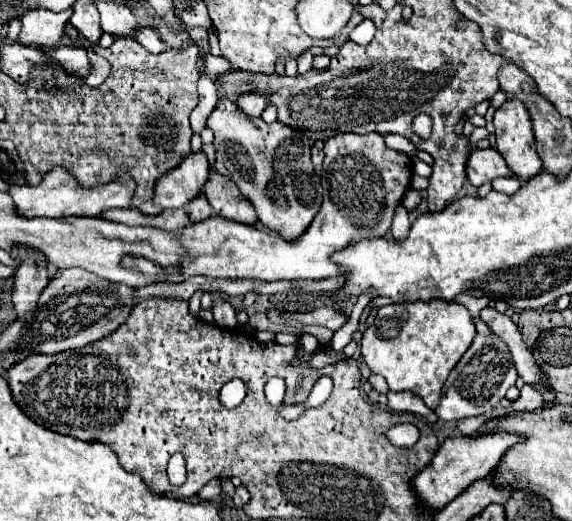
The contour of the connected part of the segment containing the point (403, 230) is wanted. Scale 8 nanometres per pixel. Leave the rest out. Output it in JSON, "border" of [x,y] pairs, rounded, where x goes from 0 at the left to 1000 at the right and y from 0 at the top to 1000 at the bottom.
{"border":[[[694,397],[694,409],[691,409],[691,420],[687,420],[687,436],[684,436],[684,455],[691,463],[705,463],[712,451],[715,451],[715,440],[719,440],[719,420],[715,420],[715,409],[708,405],[708,397]]]}

